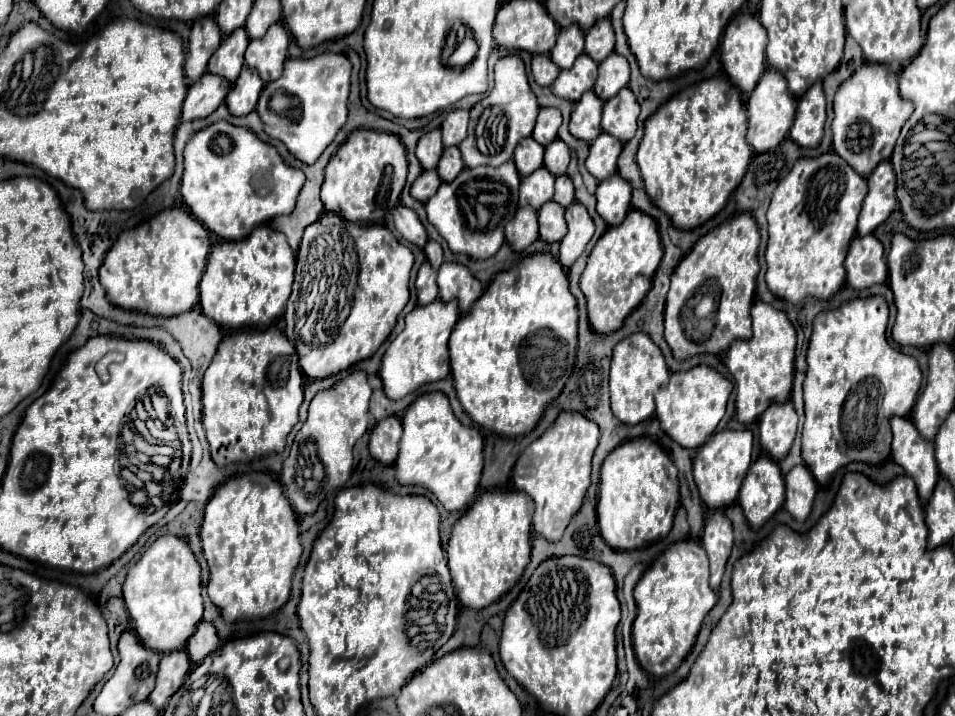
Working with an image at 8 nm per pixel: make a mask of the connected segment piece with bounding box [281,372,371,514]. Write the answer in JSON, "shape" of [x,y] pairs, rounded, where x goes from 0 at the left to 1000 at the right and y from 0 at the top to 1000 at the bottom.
{"shape":[[[370,520],[351,534],[347,542],[332,547],[324,564],[324,581],[311,603],[303,637],[296,645],[294,673],[303,701],[311,718],[326,718],[332,712],[342,687],[359,679],[368,665],[370,620],[386,598],[386,559],[388,536],[384,520]]]}

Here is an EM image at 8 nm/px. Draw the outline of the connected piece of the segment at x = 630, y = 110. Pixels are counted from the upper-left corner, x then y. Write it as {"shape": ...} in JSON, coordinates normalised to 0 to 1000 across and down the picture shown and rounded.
{"shape":[[[652,123],[646,134],[642,134],[642,140],[634,142],[629,176],[640,190],[646,190],[650,198],[657,198],[665,190],[667,162],[669,145],[665,140],[665,131],[659,123]]]}

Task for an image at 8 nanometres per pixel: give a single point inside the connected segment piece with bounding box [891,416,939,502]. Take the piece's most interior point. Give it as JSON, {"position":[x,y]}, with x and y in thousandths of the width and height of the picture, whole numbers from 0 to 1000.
{"position":[957,634]}

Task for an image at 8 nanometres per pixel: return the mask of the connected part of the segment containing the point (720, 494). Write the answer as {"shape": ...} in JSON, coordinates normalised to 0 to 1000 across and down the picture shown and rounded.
{"shape":[[[757,601],[745,609],[728,634],[726,640],[726,668],[730,676],[730,684],[734,690],[734,698],[740,704],[740,709],[751,712],[763,707],[776,682],[776,673],[780,668],[780,659],[786,648],[786,620],[788,606],[786,601]]]}

